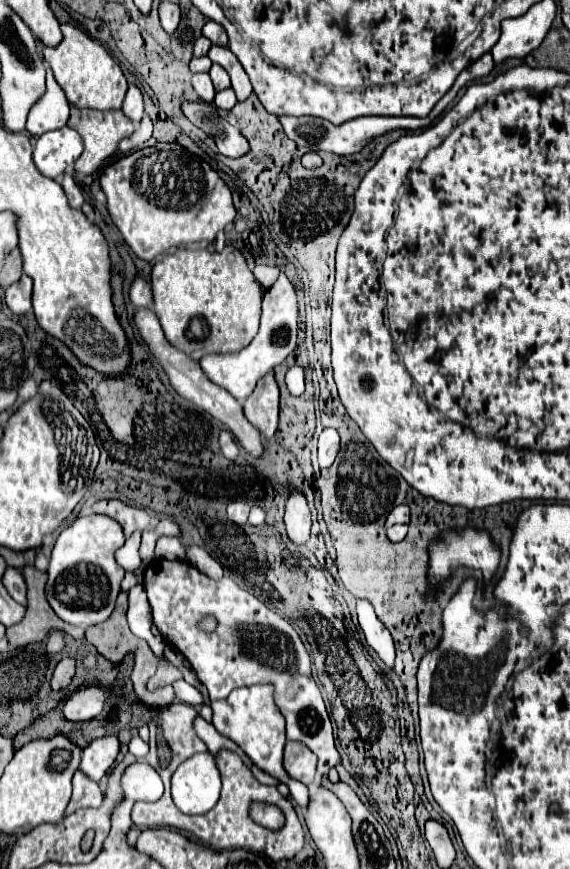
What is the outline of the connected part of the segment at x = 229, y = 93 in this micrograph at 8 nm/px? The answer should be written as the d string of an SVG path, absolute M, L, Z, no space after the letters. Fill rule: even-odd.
M232 88L218 92L218 94L216 94L216 98L214 98L214 106L216 106L216 108L220 108L220 110L230 110L236 102L238 102L238 100L236 100L236 94L234 94L234 90L232 90Z

